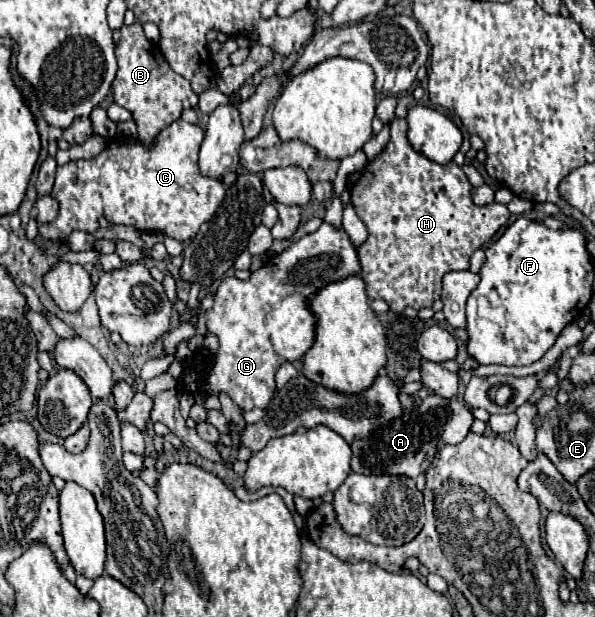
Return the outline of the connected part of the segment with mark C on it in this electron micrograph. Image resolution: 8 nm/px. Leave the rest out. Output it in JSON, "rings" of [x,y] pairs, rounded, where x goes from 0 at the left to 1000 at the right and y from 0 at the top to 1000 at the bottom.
{"rings":[[[306,193],[292,196],[279,209],[269,212],[255,241],[242,238],[235,229],[205,229],[192,225],[182,238],[158,258],[131,258],[101,267],[94,277],[94,297],[87,306],[87,319],[101,326],[101,345],[87,361],[64,365],[67,384],[84,391],[108,394],[118,374],[161,374],[168,368],[168,352],[175,352],[188,365],[218,365],[232,374],[245,378],[272,378],[292,384],[299,391],[316,391],[326,384],[339,361],[346,361],[373,329],[380,316],[380,300],[366,290],[353,290],[336,284],[333,277],[333,241],[343,225],[343,209],[336,203],[309,199]]]}

